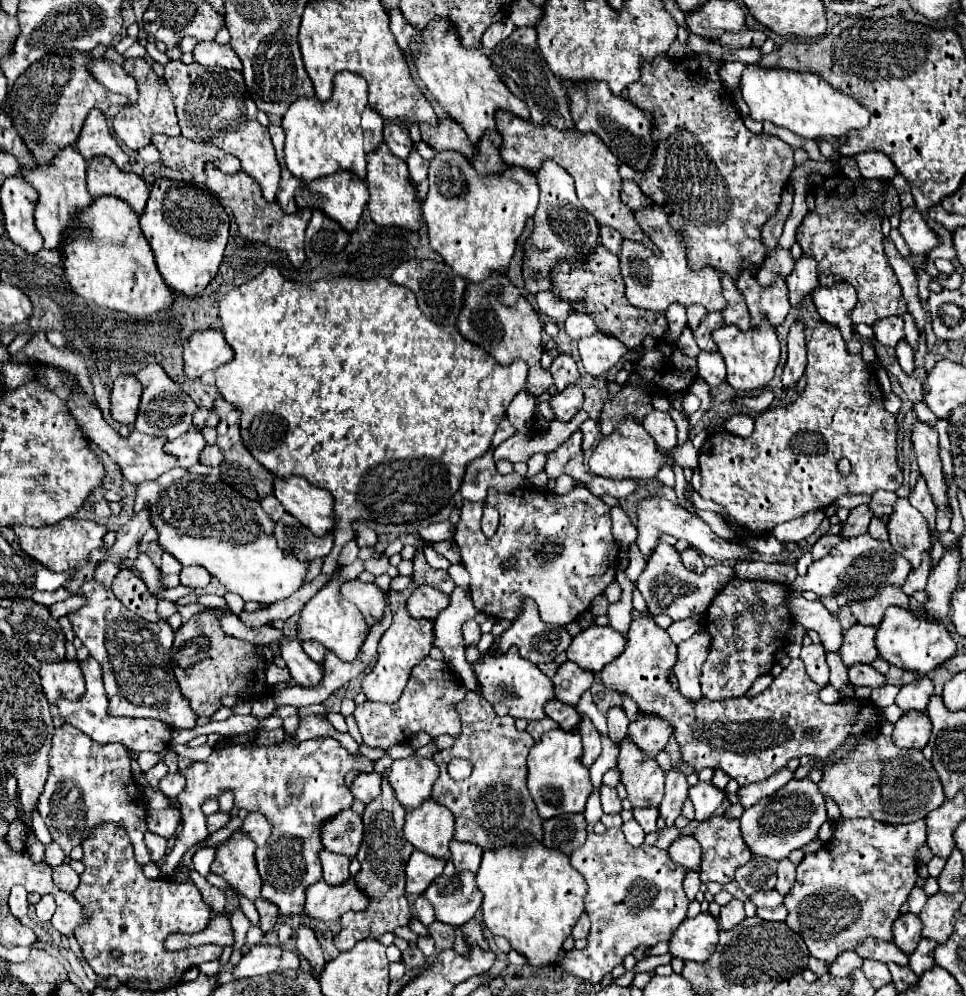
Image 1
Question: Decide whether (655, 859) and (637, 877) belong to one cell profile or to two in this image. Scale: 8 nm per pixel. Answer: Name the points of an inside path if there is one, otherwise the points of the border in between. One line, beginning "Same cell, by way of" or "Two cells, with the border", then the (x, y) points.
Same cell, by way of (646, 870)

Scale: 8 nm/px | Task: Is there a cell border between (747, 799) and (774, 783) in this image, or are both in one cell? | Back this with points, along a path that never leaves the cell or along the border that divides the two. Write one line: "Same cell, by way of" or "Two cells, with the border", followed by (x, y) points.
Same cell, by way of (759, 786)

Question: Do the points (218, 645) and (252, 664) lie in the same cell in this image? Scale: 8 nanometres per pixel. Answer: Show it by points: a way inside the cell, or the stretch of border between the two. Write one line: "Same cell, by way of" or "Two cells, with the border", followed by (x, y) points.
Same cell, by way of (249, 663)

